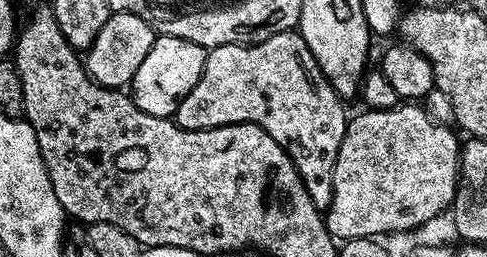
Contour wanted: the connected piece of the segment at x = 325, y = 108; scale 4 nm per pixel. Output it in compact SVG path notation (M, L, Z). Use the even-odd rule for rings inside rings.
M292 31L278 33L256 45L218 45L210 50L205 59L205 71L201 71L201 79L197 79L197 87L185 95L173 120L180 129L212 129L241 123L261 127L288 153L313 203L320 211L325 211L333 199L333 167L349 120L349 113L343 110L343 105L344 98L331 86L329 79L325 79L303 36Z

